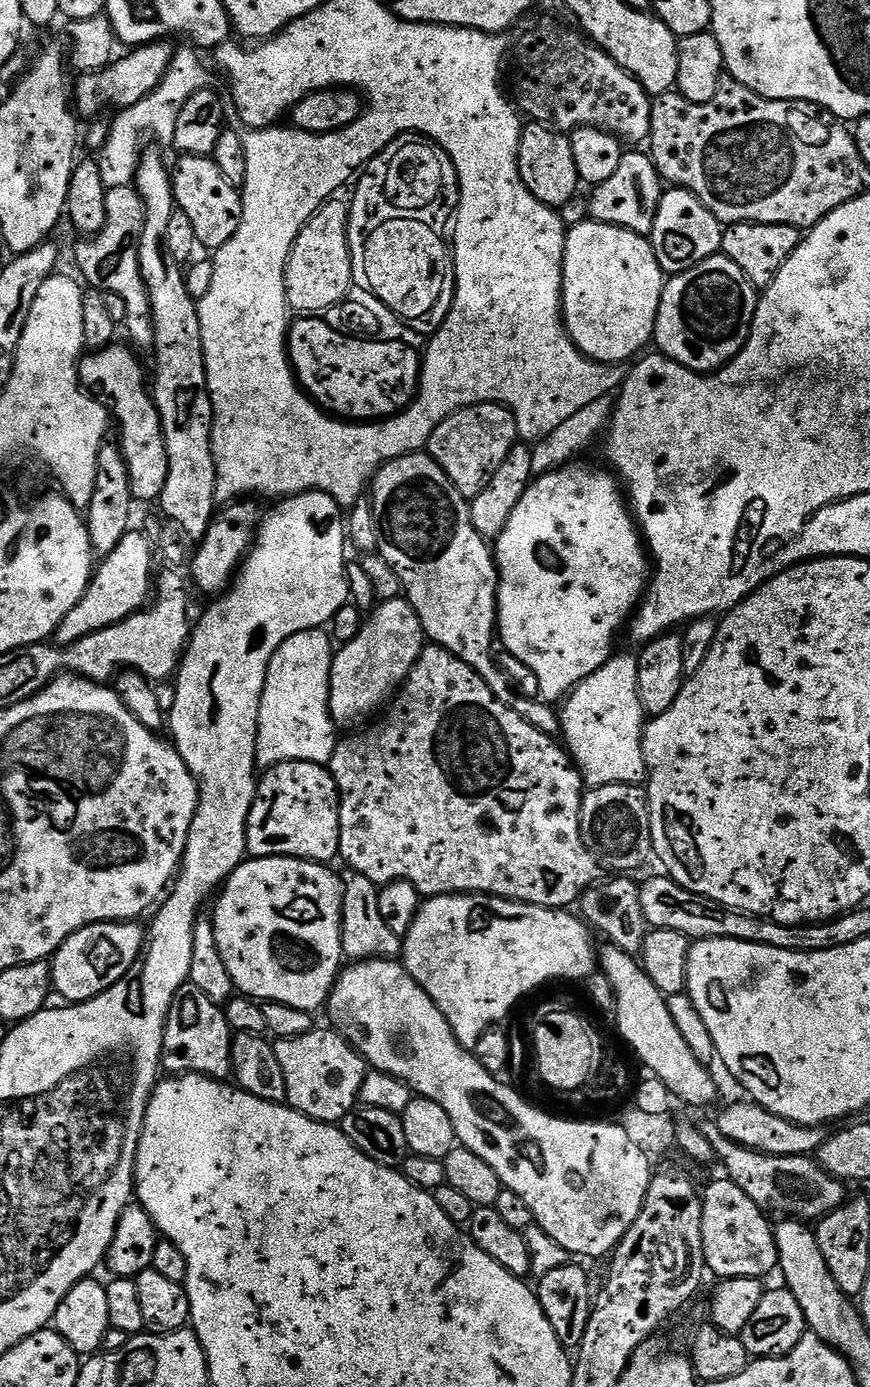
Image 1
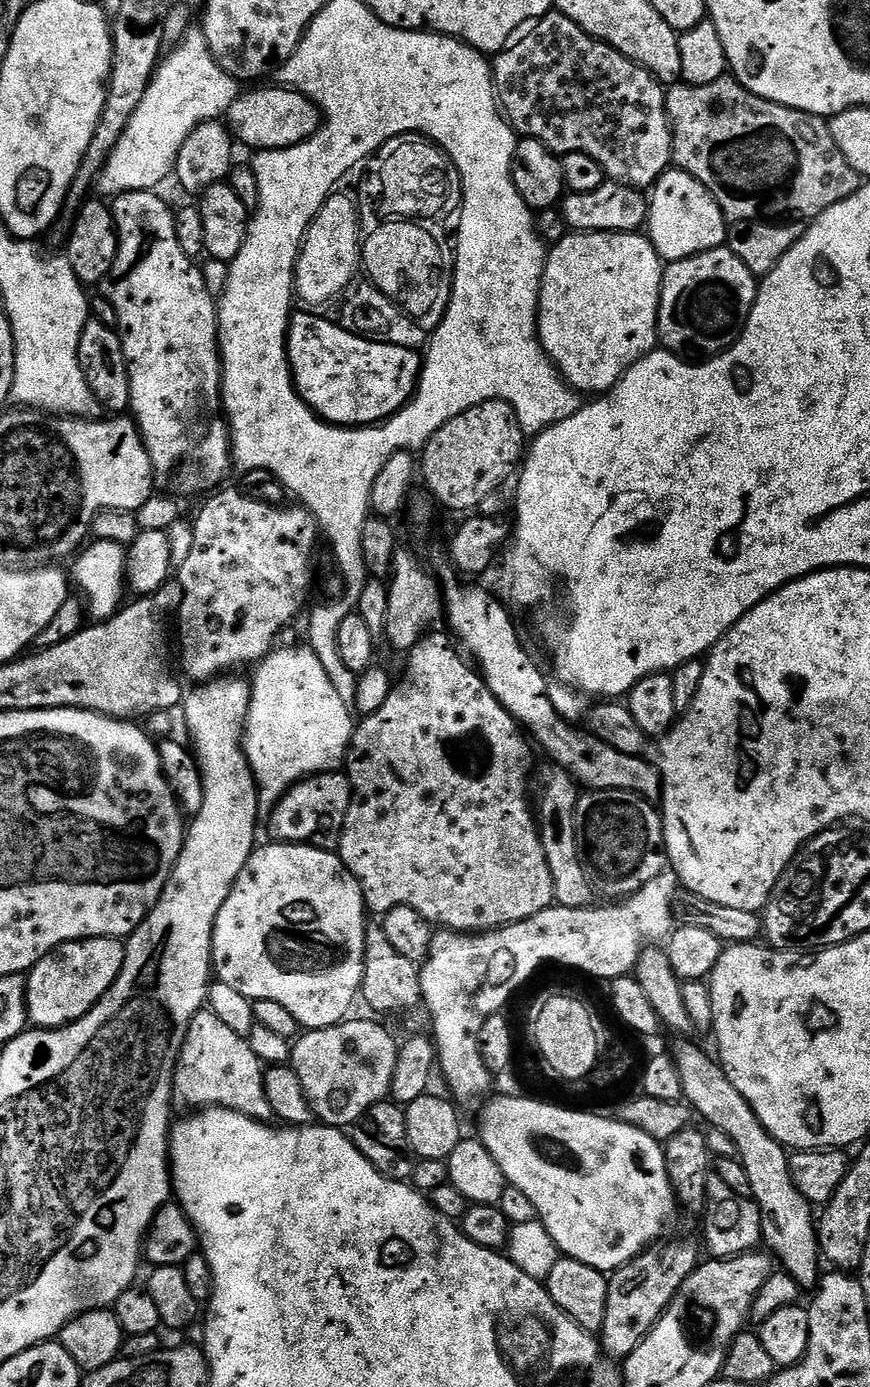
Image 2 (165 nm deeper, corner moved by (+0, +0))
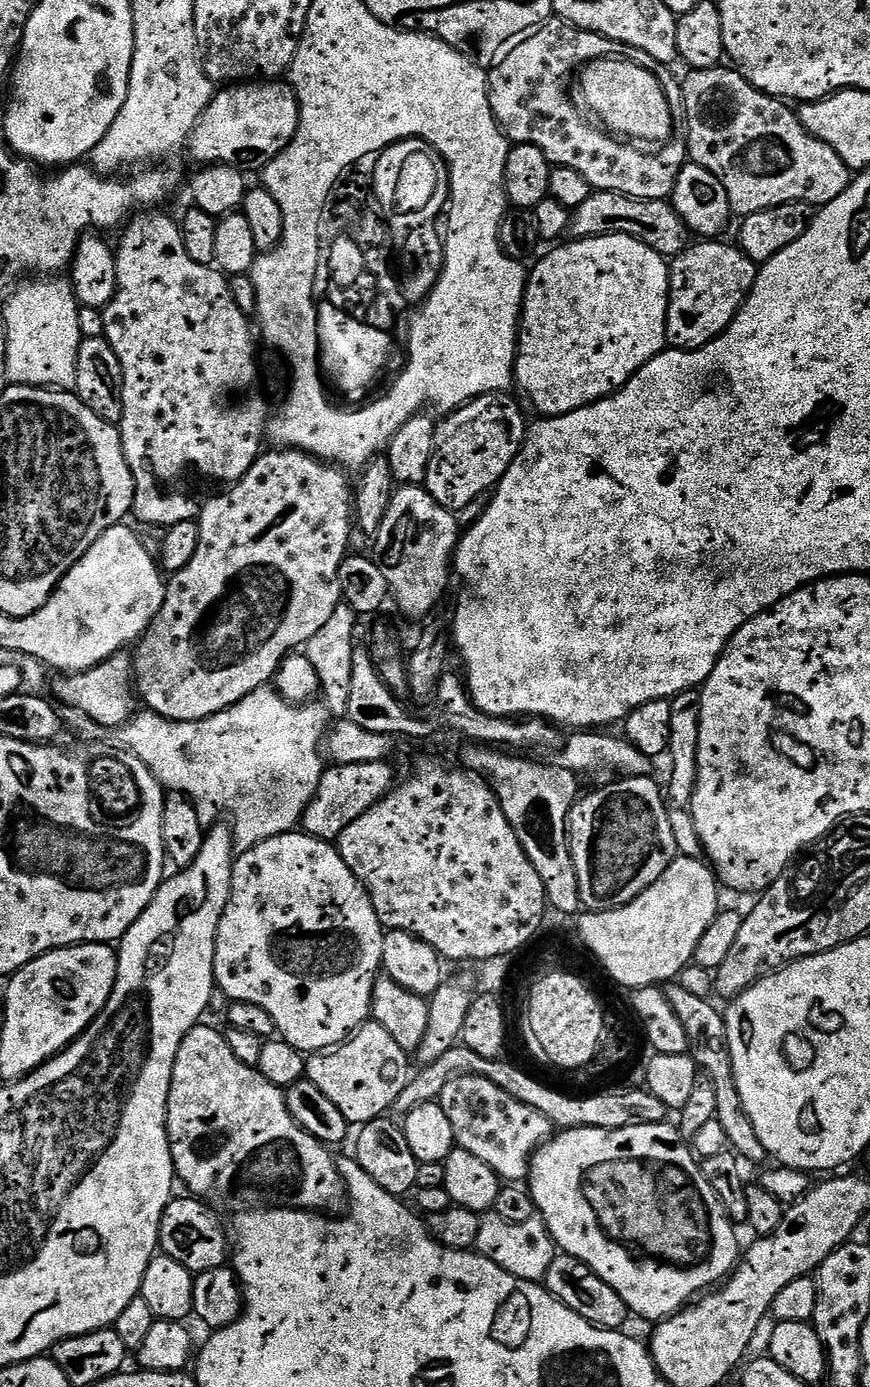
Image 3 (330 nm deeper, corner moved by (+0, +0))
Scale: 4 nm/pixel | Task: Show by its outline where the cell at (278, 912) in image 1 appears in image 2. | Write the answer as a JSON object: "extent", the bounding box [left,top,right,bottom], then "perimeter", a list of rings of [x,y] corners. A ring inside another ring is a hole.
{"extent":[212,843,366,1029],"perimeter":[[[261,843],[253,848],[242,874],[238,874],[226,902],[222,902],[222,910],[218,910],[216,915],[212,931],[212,967],[215,975],[218,977],[219,983],[230,986],[230,990],[238,990],[238,994],[242,994],[250,1002],[254,1000],[279,1002],[284,1009],[290,1010],[290,1014],[294,1014],[301,1029],[329,1028],[340,1024],[351,1013],[348,1011],[351,1010],[352,1003],[357,1003],[364,973],[364,934],[366,931],[364,889],[356,881],[354,874],[350,874],[350,870],[340,861],[339,855],[335,851],[313,848],[311,844],[267,843]]]}

